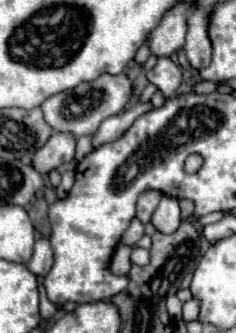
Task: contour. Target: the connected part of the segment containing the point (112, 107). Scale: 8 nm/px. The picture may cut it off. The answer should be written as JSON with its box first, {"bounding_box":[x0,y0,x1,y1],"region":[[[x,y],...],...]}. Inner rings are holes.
{"bounding_box":[41,75,131,137],"region":[[[101,75],[91,83],[81,83],[71,91],[53,95],[51,99],[43,101],[41,109],[43,109],[45,121],[53,127],[53,131],[83,137],[83,135],[93,135],[107,117],[117,115],[127,105],[129,97],[131,97],[131,81],[125,75],[115,75],[115,77]]]}

